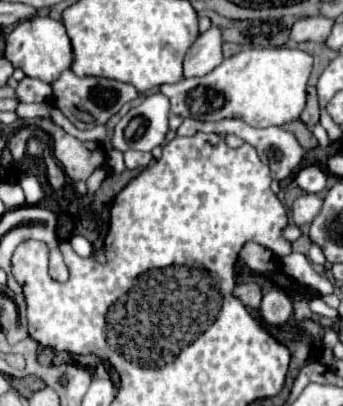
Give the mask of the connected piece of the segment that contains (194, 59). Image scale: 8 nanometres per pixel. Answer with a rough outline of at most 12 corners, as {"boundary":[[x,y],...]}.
{"boundary":[[210,27],[188,49],[184,77],[222,61],[222,29]]}

